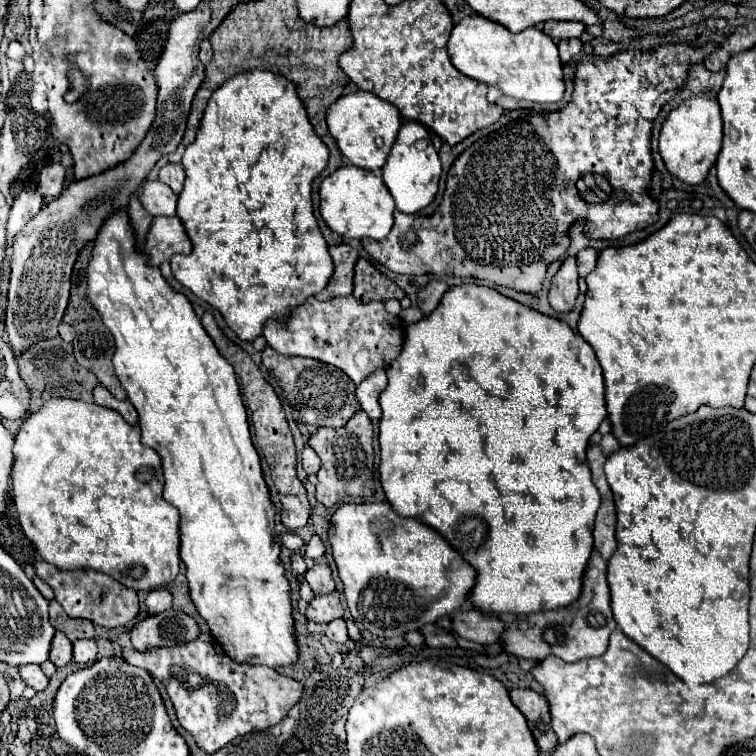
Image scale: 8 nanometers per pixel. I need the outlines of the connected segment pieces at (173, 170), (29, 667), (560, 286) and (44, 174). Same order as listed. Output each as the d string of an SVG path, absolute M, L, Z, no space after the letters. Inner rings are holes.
M165 164L161 170L159 170L159 180L163 184L167 184L175 194L179 194L183 190L183 182L185 182L185 172L183 172L183 166L181 164Z
M23 664L23 666L17 668L17 672L19 672L19 676L21 676L29 686L33 686L35 690L41 692L41 690L47 688L49 678L41 672L41 668L39 668L37 664Z
M567 258L555 274L549 288L549 304L555 312L569 312L577 298L577 266L575 258Z
M57 162L47 164L39 174L39 192L43 196L57 198L63 192L63 180L65 180L65 168Z

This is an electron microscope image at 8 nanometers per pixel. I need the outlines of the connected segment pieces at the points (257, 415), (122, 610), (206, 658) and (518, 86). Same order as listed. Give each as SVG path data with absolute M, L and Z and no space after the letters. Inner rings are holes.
M205 312L203 318L203 328L207 330L207 334L213 338L217 350L221 352L221 356L231 362L231 366L235 368L235 374L239 378L239 386L241 386L241 396L243 396L243 402L245 406L251 410L251 422L253 422L253 430L255 430L255 438L257 438L257 444L265 456L265 460L269 462L271 466L271 476L273 476L273 484L279 492L279 502L281 502L281 522L287 530L297 530L297 528L303 528L307 522L309 522L309 514L311 514L311 504L307 500L307 492L301 484L301 480L297 478L297 472L295 472L295 446L293 446L293 436L291 436L291 430L289 430L289 424L287 424L287 418L285 418L285 412L283 412L283 406L281 406L281 400L277 398L273 386L263 378L259 366L253 362L253 358L237 344L233 344L225 334L223 330L217 326L215 318L211 312Z
M37 560L33 568L35 568L35 574L53 588L55 600L63 606L63 610L71 618L87 618L93 624L99 624L103 628L127 626L133 620L137 620L137 614L139 614L137 592L123 588L123 584L119 584L117 580L111 580L111 576L95 570L59 570L57 566L43 560Z
M201 634L197 640L175 648L153 648L137 652L121 648L121 658L133 666L145 668L159 678L173 702L179 724L193 736L195 744L215 754L235 736L271 728L287 716L293 704L299 702L303 686L299 680L279 674L269 666L249 666L231 660L211 634Z
M473 14L455 24L447 50L459 72L489 86L497 86L511 98L529 102L559 102L565 94L563 64L559 60L557 44L537 28L511 34L505 26Z

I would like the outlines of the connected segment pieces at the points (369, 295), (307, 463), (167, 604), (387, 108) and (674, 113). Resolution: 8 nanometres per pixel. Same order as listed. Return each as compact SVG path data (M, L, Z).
M359 258L355 264L355 290L353 296L359 302L371 300L389 300L389 298L403 298L405 294L401 288L381 274L369 260Z
M303 450L303 468L305 468L307 474L317 474L319 456L313 450Z
M159 588L159 590L151 590L145 598L145 606L147 606L147 614L149 616L155 616L155 614L161 614L165 610L169 610L173 606L173 594L165 588Z
M359 90L341 96L339 100L335 100L335 104L329 106L327 124L329 124L329 132L337 140L337 146L345 158L349 158L359 168L379 172L387 160L391 146L397 140L403 118L399 116L399 110L393 104L379 100L379 96L373 96L373 92Z
M693 94L681 106L669 112L659 134L659 154L671 176L689 186L701 184L715 166L721 150L721 114L715 96Z

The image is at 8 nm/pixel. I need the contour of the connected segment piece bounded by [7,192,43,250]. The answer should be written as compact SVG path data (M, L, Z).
M21 192L13 206L11 206L11 216L7 222L7 250L11 250L15 236L19 234L21 226L27 224L31 216L35 216L43 206L43 196L39 192Z

